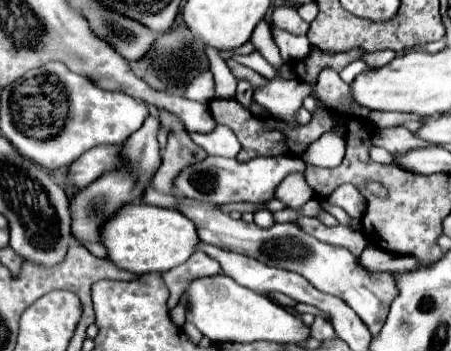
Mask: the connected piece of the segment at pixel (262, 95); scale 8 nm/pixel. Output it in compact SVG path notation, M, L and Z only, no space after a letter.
M271 79L261 87L253 89L253 99L263 105L273 117L281 119L283 123L287 123L289 127L297 127L297 111L303 105L303 99L307 95L311 95L311 85L309 83L301 83L299 79Z

